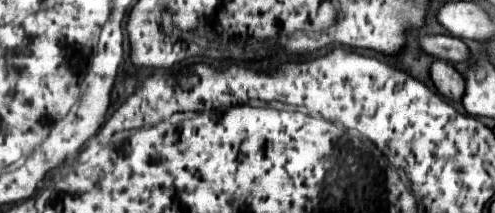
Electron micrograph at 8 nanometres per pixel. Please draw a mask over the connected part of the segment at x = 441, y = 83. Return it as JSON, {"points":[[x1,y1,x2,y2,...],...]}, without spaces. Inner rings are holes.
{"points":[[435,60,431,66,431,78,433,78,439,94,443,94,449,100,461,102,463,92,465,92,465,80,451,64,447,64,443,60]]}

